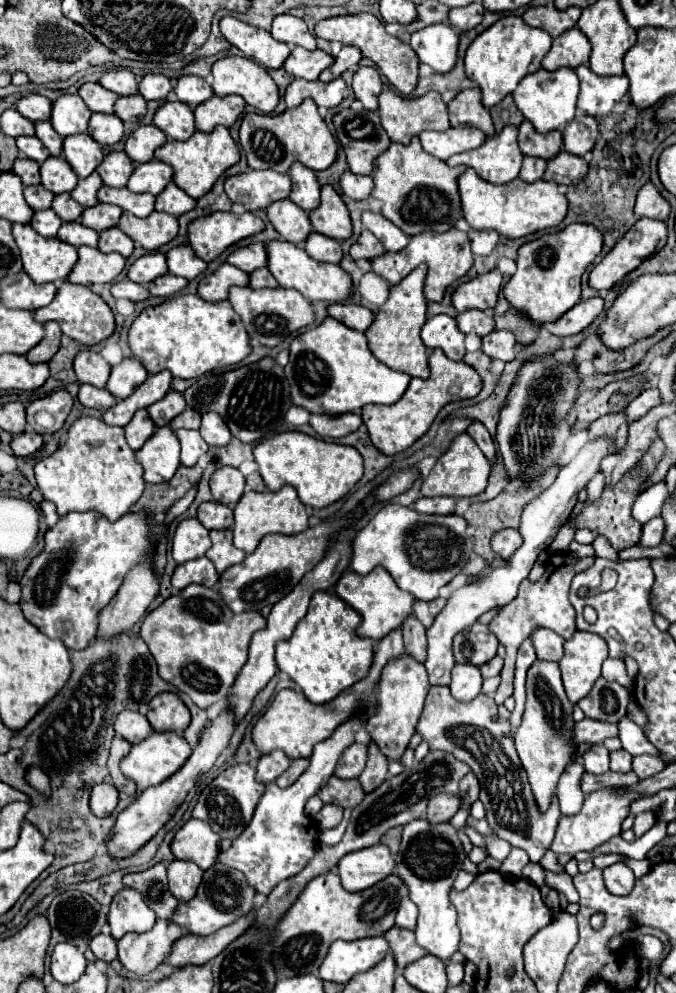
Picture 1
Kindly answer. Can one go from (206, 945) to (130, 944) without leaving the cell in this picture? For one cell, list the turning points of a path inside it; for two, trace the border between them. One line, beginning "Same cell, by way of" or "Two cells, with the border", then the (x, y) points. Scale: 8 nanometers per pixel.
Two cells, with the border (165, 964), (165, 961), (171, 954), (174, 942), (176, 942), (177, 939), (180, 939), (183, 936), (184, 932)

